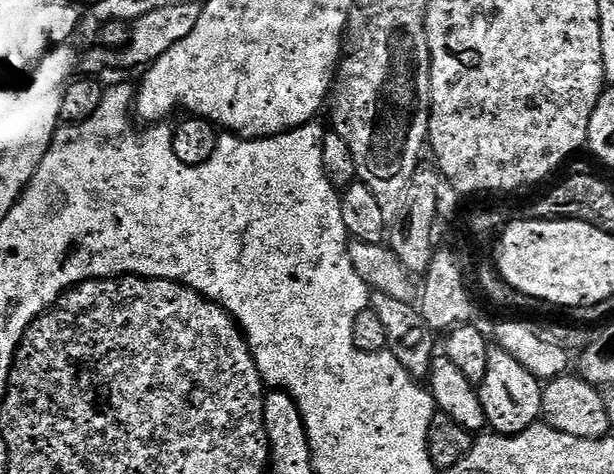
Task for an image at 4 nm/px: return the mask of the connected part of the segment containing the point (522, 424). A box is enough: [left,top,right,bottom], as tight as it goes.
[477,346,543,435]

